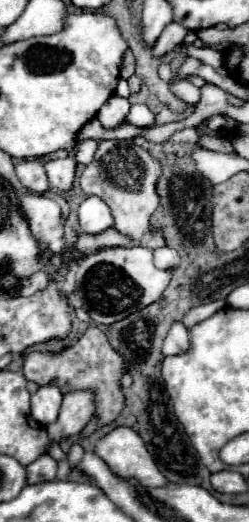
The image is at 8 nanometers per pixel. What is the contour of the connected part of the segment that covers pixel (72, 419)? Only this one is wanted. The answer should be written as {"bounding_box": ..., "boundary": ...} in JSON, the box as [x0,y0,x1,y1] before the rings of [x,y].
{"bounding_box":[48,391,94,441],"boundary":[[[70,391],[64,395],[58,421],[48,429],[50,439],[58,441],[64,435],[74,435],[84,429],[84,425],[94,415],[94,391]]]}

